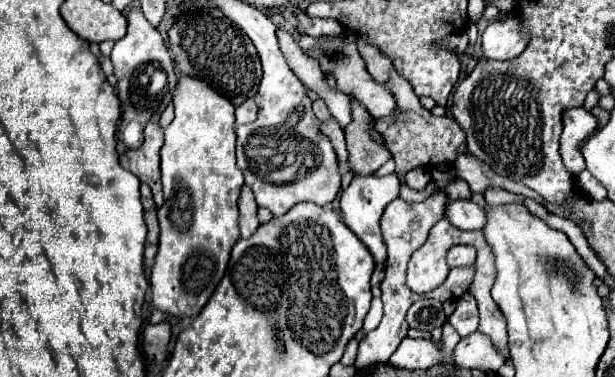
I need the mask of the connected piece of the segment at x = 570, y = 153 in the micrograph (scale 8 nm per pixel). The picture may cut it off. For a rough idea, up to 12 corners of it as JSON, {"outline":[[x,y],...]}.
{"outline":[[585,108],[563,112],[561,158],[579,174],[585,168],[579,144],[597,126]]}

